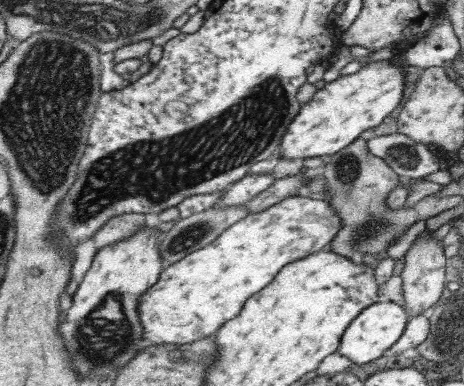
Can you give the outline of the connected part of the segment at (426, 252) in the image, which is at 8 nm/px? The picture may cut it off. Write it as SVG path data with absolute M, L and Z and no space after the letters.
M426 230L422 237L416 237L402 257L403 267L399 276L402 280L404 309L412 315L411 317L429 312L432 305L438 303L438 299L442 297L442 291L444 291L446 263L442 252L442 241L434 239L433 233L434 231Z

